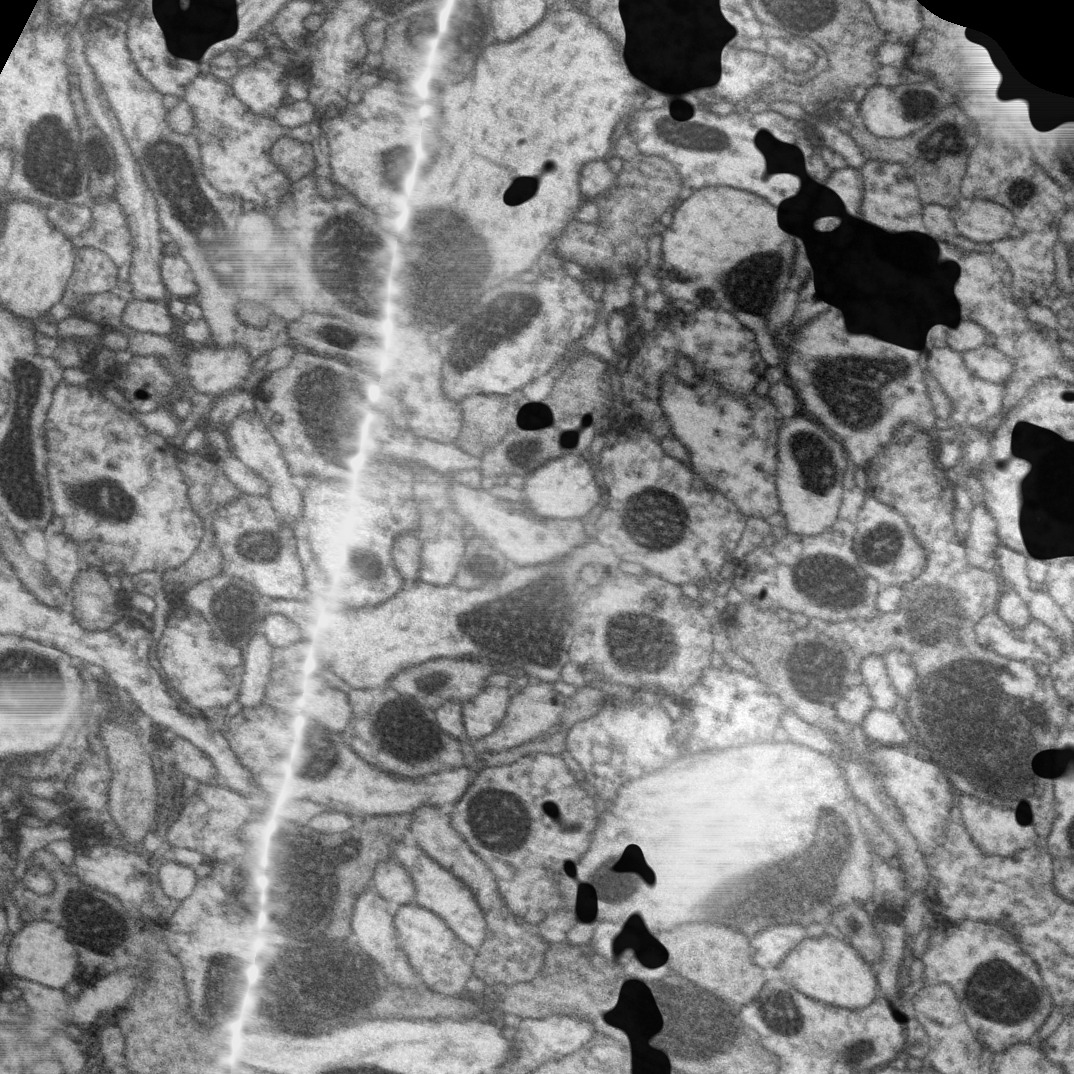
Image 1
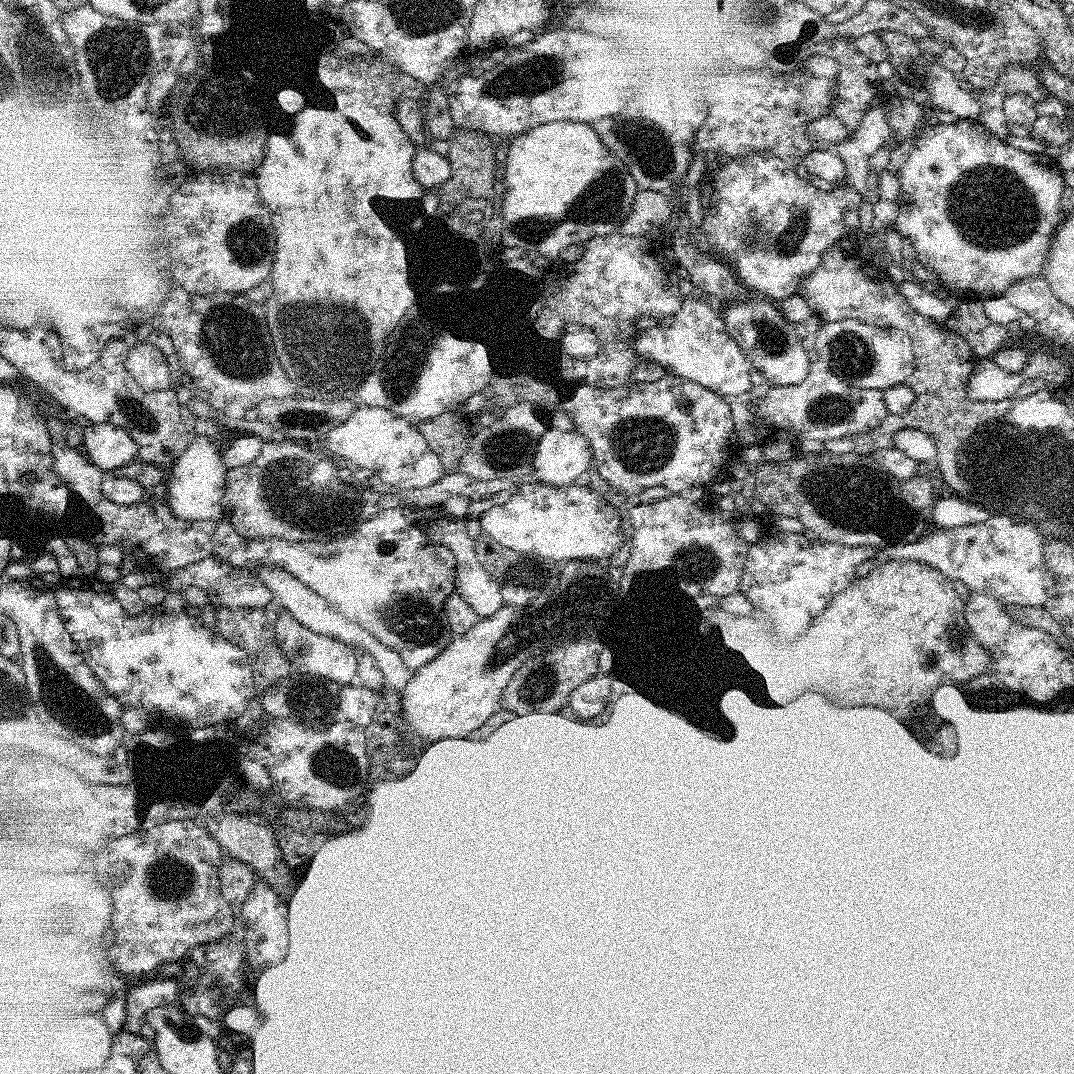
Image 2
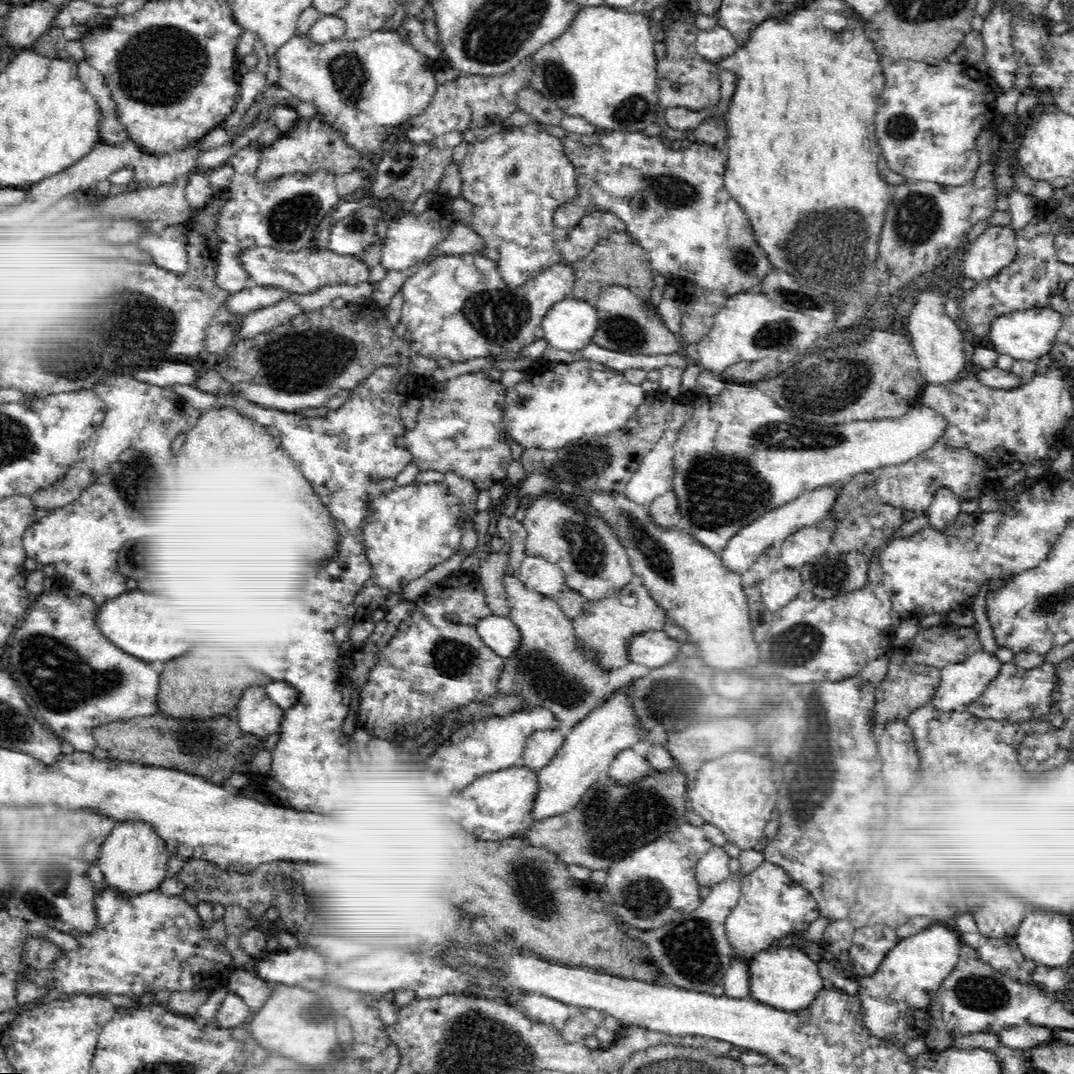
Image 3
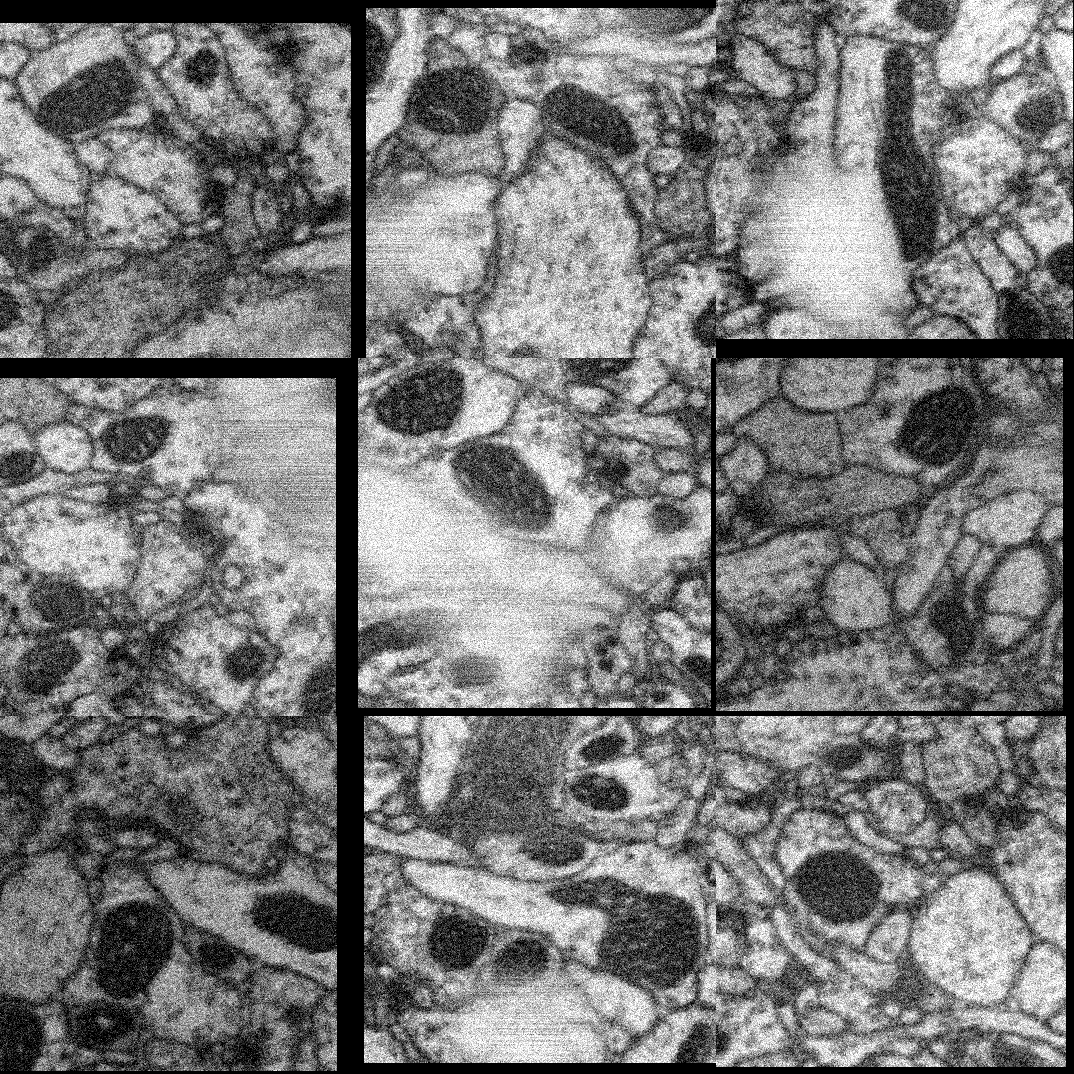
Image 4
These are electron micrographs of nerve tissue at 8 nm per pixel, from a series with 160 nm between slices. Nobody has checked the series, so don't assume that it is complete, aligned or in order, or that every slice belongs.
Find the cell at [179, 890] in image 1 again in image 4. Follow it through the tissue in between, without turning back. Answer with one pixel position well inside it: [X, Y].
[1015, 248]

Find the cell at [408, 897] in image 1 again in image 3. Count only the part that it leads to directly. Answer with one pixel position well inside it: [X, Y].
[539, 747]

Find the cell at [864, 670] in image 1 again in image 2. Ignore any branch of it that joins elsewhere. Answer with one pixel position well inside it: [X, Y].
[893, 460]

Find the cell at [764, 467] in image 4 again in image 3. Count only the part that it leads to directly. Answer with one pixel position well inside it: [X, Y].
[256, 715]

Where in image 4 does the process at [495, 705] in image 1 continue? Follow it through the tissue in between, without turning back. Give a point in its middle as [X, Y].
[94, 715]

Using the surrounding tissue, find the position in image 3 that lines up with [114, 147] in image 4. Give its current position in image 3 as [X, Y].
[523, 724]

